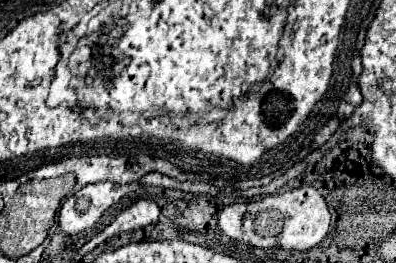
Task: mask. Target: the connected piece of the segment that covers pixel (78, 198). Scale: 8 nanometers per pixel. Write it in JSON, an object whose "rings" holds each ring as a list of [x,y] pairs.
{"rings":[[[97,182],[69,196],[59,210],[59,230],[73,236],[91,228],[105,210],[123,198],[123,190],[111,182]]]}

